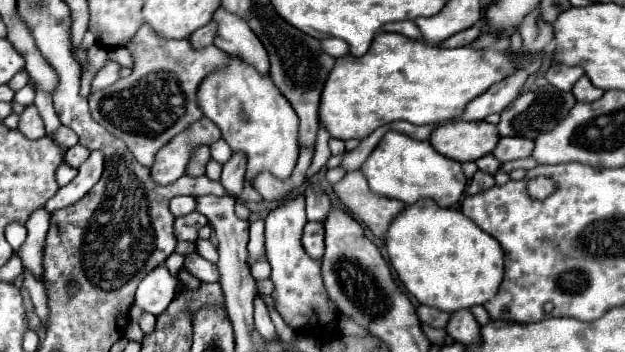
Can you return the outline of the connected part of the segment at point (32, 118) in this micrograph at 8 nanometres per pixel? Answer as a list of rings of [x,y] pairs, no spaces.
[[[34,105],[26,107],[22,113],[20,113],[20,121],[18,121],[18,131],[28,137],[28,139],[40,139],[46,135],[46,129],[44,129],[44,123],[36,111]]]

